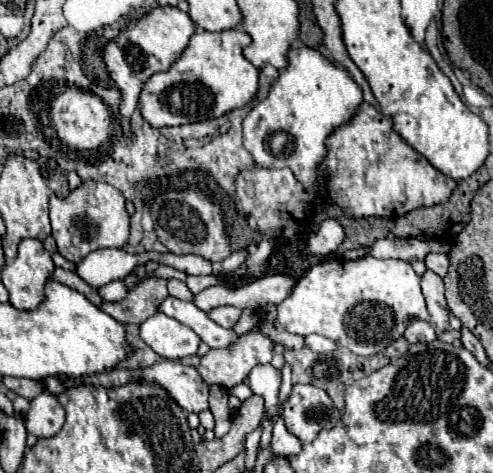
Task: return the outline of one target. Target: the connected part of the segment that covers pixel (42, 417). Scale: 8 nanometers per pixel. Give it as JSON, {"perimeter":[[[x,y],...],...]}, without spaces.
{"perimeter":[[[42,392],[30,402],[30,410],[26,412],[26,430],[36,438],[50,438],[60,432],[64,426],[66,412],[56,396]]]}

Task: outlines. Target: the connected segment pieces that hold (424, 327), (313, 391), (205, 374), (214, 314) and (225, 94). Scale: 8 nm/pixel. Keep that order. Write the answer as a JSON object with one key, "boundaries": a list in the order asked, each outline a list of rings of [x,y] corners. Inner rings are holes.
{"boundaries":[[[[412,320],[404,332],[404,338],[412,344],[412,342],[432,342],[436,338],[434,328],[424,322],[424,320]]],[[[294,384],[284,402],[282,418],[294,436],[302,442],[312,442],[322,428],[332,428],[338,422],[340,410],[332,406],[332,400],[322,388]]],[[[254,326],[250,332],[242,334],[236,344],[230,344],[228,348],[214,348],[210,350],[202,360],[200,360],[200,366],[198,366],[198,372],[202,376],[202,380],[206,384],[216,384],[216,386],[222,386],[226,390],[232,390],[236,384],[240,384],[254,366],[258,364],[268,364],[272,360],[272,348],[274,348],[274,342],[270,340],[268,334],[262,332],[260,326]]],[[[220,306],[208,313],[210,319],[226,329],[231,329],[238,322],[240,314],[242,314],[242,310],[234,308],[234,306]]],[[[198,28],[172,68],[156,72],[144,82],[138,102],[144,120],[152,124],[152,128],[180,126],[218,118],[250,102],[258,90],[258,68],[242,56],[242,48],[250,42],[252,38],[242,28],[222,32]]]]}

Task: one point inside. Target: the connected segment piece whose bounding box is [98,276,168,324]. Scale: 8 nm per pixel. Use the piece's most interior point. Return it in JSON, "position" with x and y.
{"position":[142,302]}

